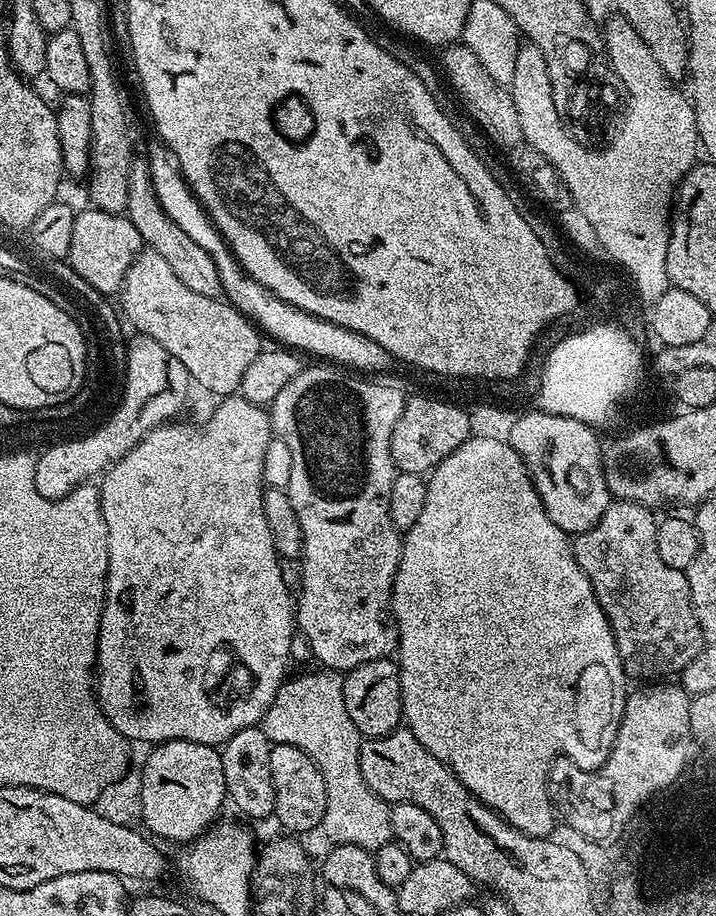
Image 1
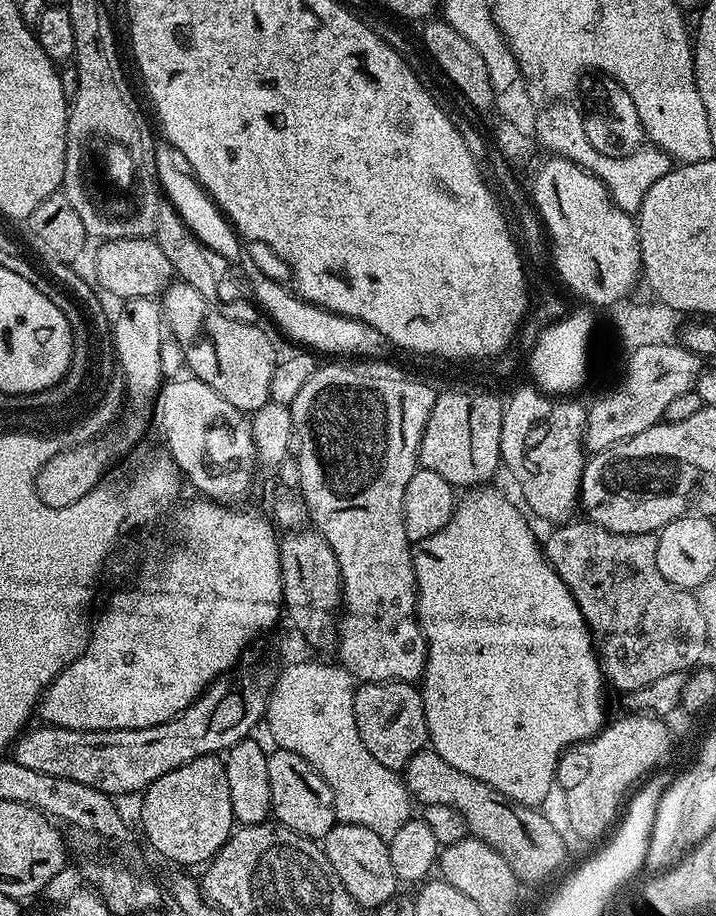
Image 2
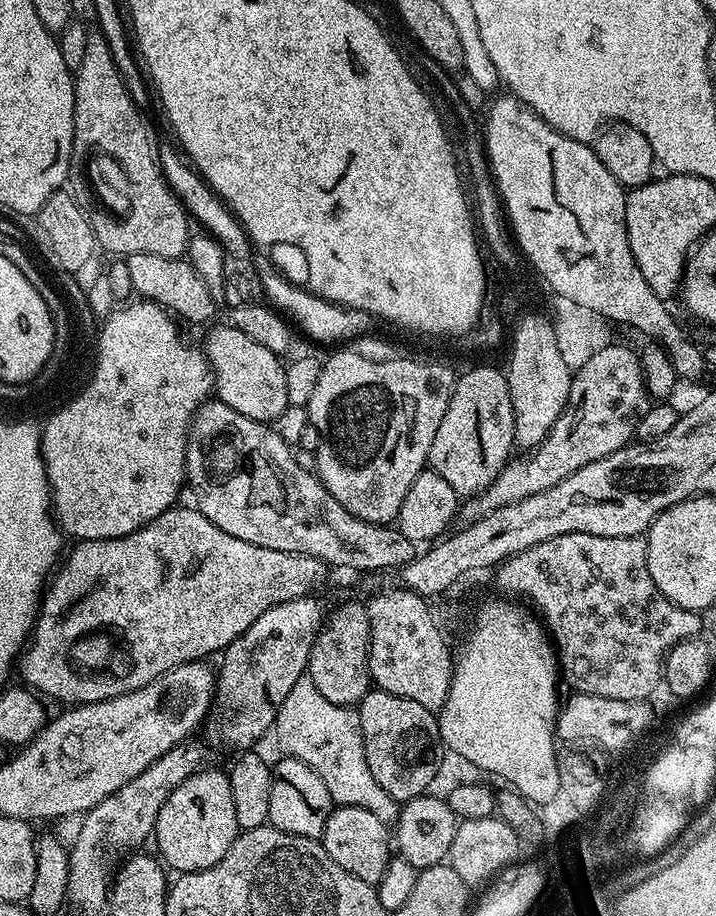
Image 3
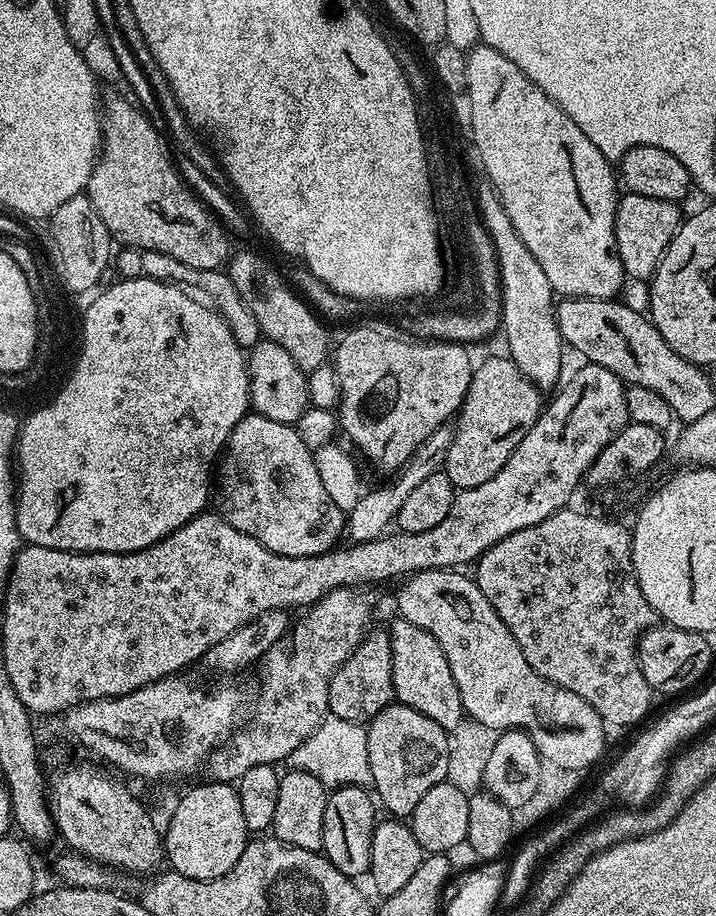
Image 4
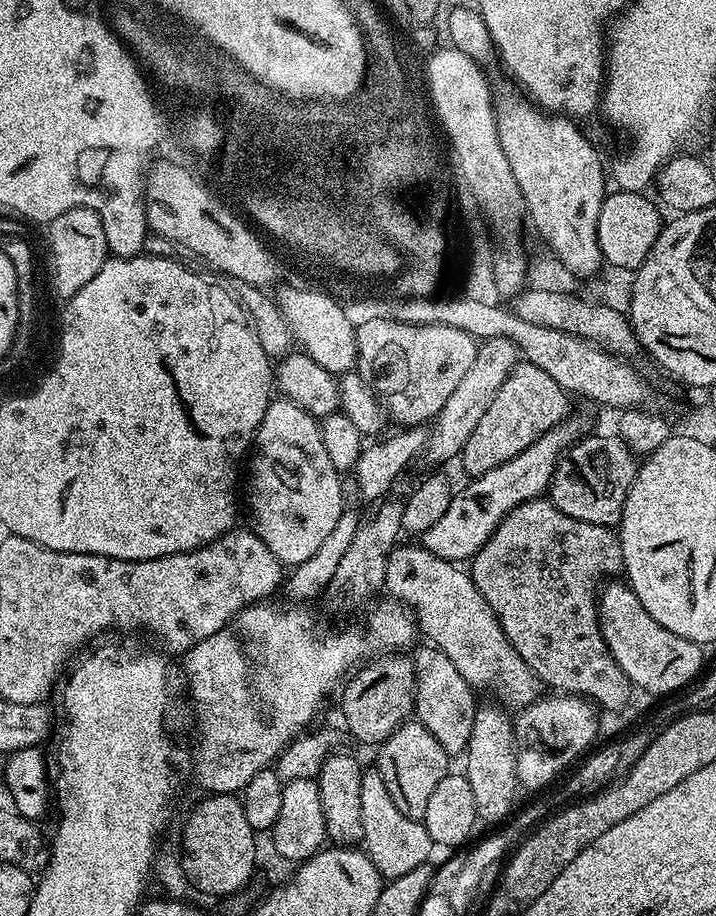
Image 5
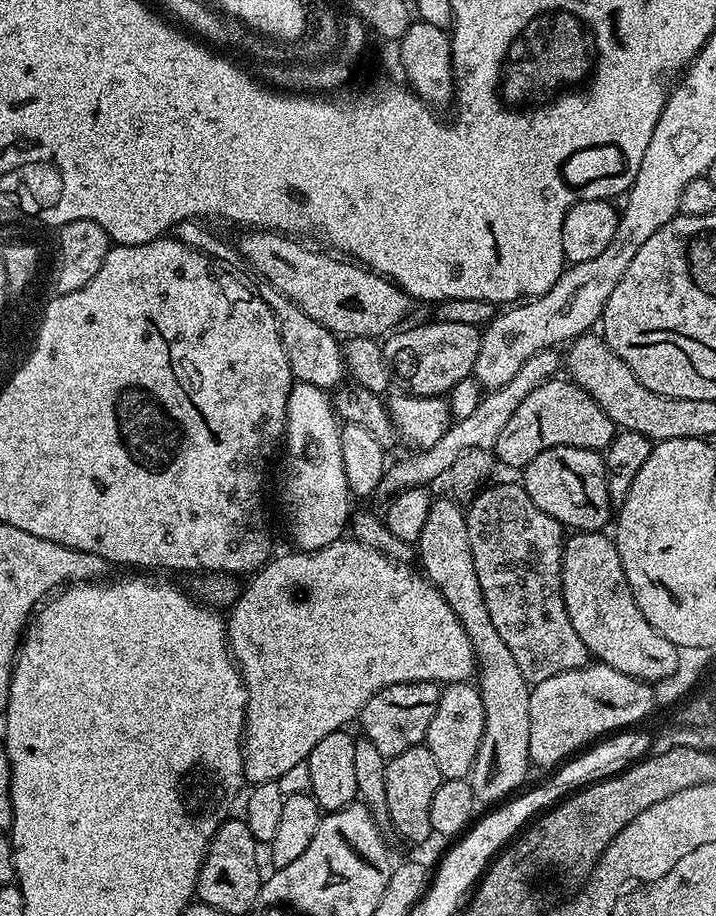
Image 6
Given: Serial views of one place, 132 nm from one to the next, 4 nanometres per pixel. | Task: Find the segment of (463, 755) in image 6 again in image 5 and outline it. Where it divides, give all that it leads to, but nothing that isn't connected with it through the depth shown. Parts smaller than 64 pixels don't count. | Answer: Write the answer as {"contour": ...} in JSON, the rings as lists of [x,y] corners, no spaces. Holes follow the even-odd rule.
{"contour":[[[425,646],[417,647],[411,653],[412,665],[416,668],[416,699],[414,701],[414,716],[434,738],[438,740],[438,746],[448,752],[449,757],[456,758],[456,755],[463,753],[470,742],[470,730],[474,730],[474,718],[478,701],[477,693],[458,674],[454,662],[446,658],[437,648]]]}

